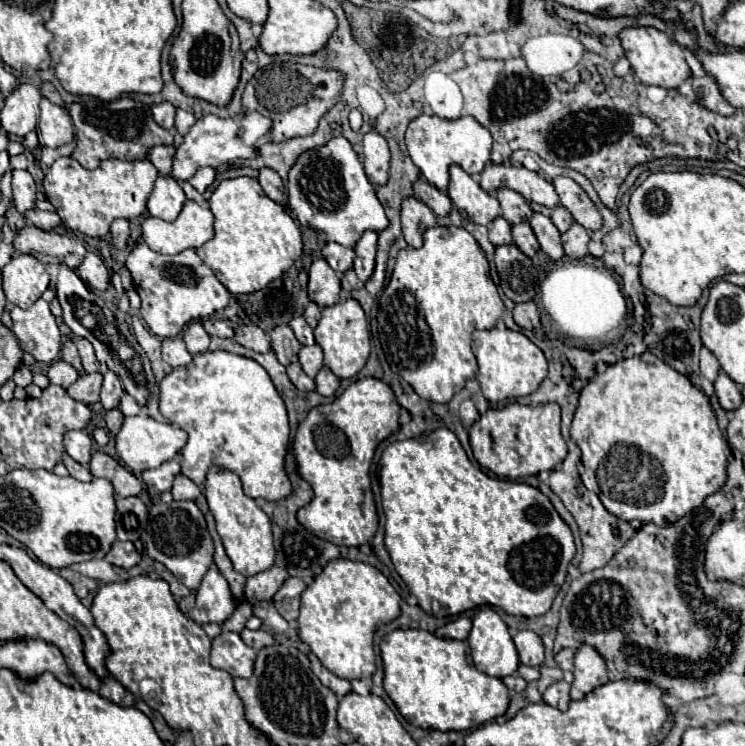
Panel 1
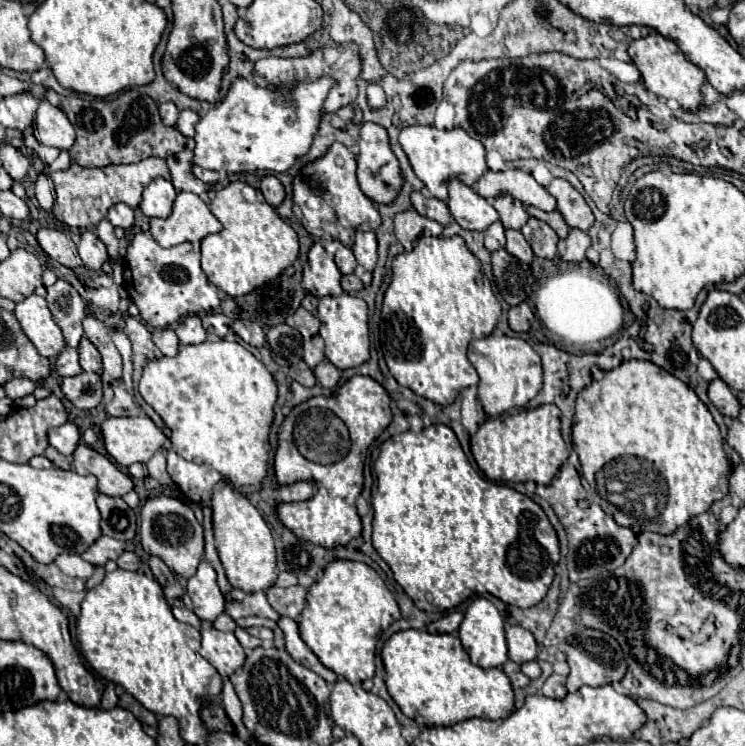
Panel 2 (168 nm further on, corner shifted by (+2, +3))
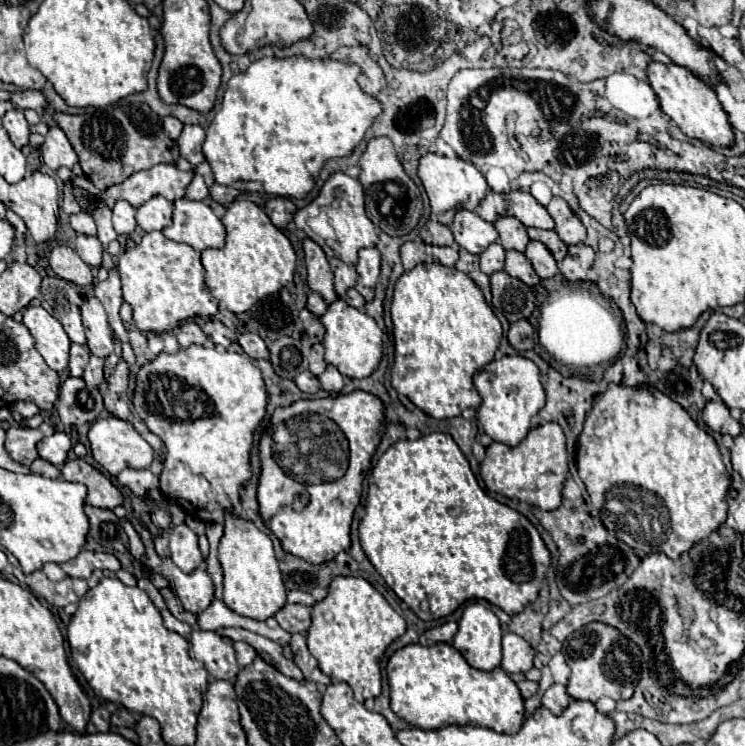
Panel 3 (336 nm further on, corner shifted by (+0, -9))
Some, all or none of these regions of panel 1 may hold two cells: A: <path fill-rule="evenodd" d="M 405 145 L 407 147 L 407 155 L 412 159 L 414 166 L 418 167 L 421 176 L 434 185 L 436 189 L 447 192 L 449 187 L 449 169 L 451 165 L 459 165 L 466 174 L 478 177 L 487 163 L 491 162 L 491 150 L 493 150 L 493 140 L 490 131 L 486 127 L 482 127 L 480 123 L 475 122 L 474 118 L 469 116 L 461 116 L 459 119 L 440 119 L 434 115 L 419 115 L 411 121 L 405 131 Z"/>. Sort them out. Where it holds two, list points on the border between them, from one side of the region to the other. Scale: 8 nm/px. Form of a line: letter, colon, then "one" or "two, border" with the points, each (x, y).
A: one

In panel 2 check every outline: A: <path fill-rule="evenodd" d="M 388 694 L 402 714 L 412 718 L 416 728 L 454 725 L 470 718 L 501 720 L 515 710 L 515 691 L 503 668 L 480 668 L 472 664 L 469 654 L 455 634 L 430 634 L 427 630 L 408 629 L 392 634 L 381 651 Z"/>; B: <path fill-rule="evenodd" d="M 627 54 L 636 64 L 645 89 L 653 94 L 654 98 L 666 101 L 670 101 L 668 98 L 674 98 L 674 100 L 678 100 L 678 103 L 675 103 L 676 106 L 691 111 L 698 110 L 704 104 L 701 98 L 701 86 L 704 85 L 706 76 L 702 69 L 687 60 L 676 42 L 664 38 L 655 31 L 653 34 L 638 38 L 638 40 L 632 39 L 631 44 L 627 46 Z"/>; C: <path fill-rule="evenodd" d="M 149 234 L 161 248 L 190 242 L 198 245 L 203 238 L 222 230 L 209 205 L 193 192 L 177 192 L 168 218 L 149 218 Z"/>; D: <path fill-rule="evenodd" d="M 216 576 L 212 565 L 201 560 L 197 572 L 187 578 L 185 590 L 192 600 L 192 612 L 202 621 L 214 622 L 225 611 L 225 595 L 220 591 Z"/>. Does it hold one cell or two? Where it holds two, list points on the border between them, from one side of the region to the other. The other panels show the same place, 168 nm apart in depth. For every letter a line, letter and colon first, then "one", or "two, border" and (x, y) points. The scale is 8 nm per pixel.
A: one
B: one
C: one
D: one

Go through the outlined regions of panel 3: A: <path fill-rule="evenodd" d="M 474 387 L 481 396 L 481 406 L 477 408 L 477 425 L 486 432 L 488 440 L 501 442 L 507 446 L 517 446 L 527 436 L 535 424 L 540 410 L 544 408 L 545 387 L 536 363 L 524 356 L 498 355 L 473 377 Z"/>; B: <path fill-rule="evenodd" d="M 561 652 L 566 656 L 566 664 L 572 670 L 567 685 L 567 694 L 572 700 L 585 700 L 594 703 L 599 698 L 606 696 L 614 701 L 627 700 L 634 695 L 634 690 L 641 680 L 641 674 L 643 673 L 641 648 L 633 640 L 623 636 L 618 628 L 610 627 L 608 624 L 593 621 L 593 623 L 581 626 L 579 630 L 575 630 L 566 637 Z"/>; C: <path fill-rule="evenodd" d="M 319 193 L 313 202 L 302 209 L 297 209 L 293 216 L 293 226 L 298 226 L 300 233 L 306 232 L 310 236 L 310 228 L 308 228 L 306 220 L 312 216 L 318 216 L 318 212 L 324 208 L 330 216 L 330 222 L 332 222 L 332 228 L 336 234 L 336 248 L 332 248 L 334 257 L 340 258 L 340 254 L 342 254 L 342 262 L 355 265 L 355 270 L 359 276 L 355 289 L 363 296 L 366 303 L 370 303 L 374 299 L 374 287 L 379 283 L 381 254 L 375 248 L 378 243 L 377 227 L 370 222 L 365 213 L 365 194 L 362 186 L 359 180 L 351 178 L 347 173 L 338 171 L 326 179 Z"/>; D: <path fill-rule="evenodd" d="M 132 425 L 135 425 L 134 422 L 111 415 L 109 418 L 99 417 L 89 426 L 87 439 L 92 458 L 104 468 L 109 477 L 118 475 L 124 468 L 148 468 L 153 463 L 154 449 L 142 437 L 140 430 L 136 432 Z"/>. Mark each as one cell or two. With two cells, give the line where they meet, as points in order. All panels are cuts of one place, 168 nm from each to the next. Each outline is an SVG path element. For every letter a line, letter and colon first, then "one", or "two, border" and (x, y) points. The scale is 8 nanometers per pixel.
A: one
B: one
C: two, border (374, 247), (361, 248), (358, 251), (358, 259), (355, 265)
D: one

